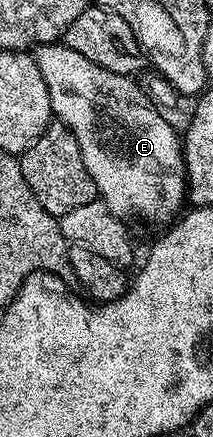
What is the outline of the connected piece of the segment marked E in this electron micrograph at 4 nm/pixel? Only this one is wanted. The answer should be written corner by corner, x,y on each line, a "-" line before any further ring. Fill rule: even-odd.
62,43
34,46
33,56
37,67
41,71
41,75
45,79
45,87
49,91
51,112
58,120
66,125
67,130
77,139
77,147
81,147
81,159
85,159
85,167
89,171
89,175
93,175
93,183
97,183
99,197
109,207
109,211
113,211
117,216
124,219
130,219
131,216
135,216
140,217
143,221
148,221
151,225
164,224
163,226
166,226
185,205
187,174
183,164
183,141
181,140
180,134
176,132
173,127
168,125
168,123
165,123
164,119
161,119
161,116
157,115
157,111
151,106
150,99
147,98
141,88
140,82
135,79
134,81
130,81
130,79
127,78
128,74
126,72
114,73
113,71
109,71
105,67
101,67
97,63
85,59
85,55
77,55
77,51
73,51
73,47

